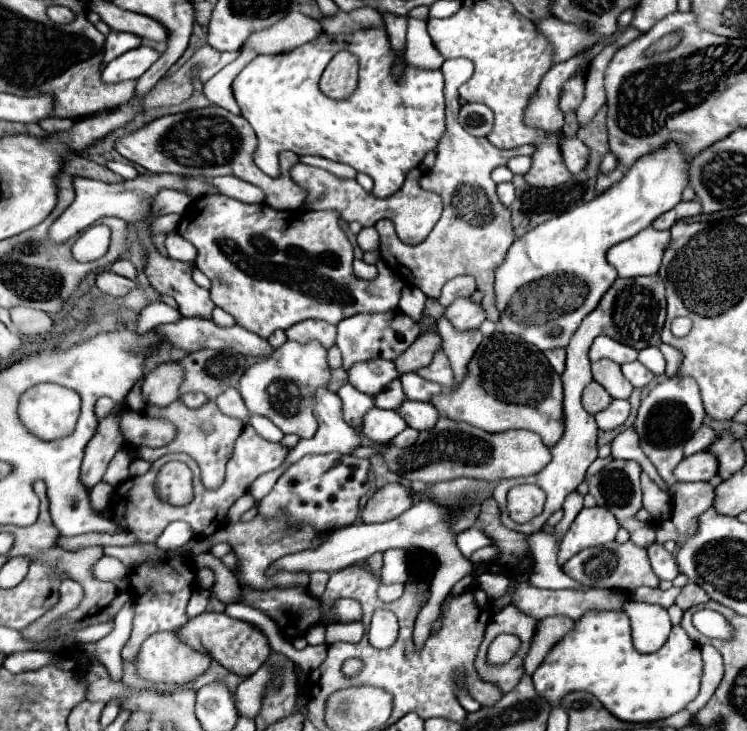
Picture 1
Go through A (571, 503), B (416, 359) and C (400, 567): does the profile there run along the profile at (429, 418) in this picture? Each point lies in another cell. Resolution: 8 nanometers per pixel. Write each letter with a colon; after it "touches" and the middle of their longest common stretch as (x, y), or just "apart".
A: apart
B: apart
C: apart

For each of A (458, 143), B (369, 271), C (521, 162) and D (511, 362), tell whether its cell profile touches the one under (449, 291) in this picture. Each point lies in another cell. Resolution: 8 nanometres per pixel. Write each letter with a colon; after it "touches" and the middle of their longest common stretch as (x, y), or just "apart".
A: touches (456, 277)
B: apart
C: apart
D: apart

